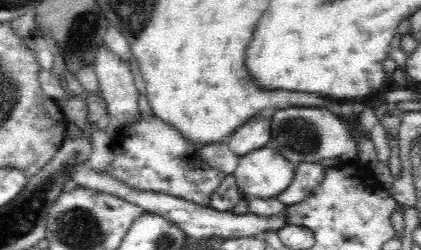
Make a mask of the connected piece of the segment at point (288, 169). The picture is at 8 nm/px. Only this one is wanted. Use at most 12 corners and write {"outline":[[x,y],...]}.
{"outline":[[270,146],[239,158],[233,172],[248,199],[275,198],[295,165]]}

